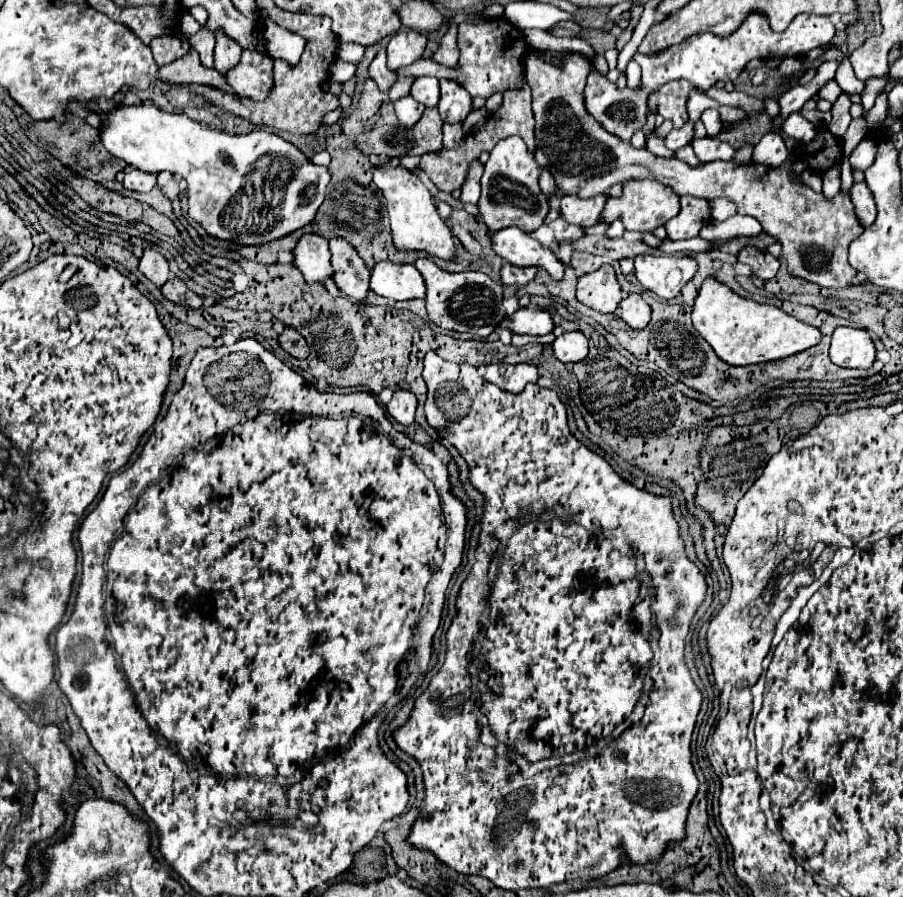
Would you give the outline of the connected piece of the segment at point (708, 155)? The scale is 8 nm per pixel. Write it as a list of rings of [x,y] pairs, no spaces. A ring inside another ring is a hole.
[[[705,137],[705,139],[693,139],[693,149],[695,149],[695,155],[699,161],[707,163],[707,161],[715,161],[715,159],[721,159],[721,161],[729,161],[731,155],[733,155],[733,147],[725,141],[719,141],[719,139],[711,139],[711,137]]]

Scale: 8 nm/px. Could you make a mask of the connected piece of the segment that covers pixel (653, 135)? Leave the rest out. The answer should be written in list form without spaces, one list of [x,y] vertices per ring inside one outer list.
[[[653,129],[649,135],[647,135],[647,145],[645,145],[651,153],[659,155],[659,157],[673,157],[673,151],[669,151],[665,145],[663,145],[663,139],[657,135],[657,131]]]

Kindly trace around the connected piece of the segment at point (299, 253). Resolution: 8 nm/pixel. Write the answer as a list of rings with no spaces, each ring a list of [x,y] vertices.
[[[315,233],[303,235],[293,249],[293,265],[303,273],[307,283],[323,283],[327,277],[331,277],[331,251],[327,239]]]

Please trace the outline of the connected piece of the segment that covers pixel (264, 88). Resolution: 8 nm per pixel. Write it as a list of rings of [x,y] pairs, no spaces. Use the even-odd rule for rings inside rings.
[[[243,51],[241,61],[225,73],[225,81],[243,97],[265,99],[271,87],[271,59],[259,51]]]

